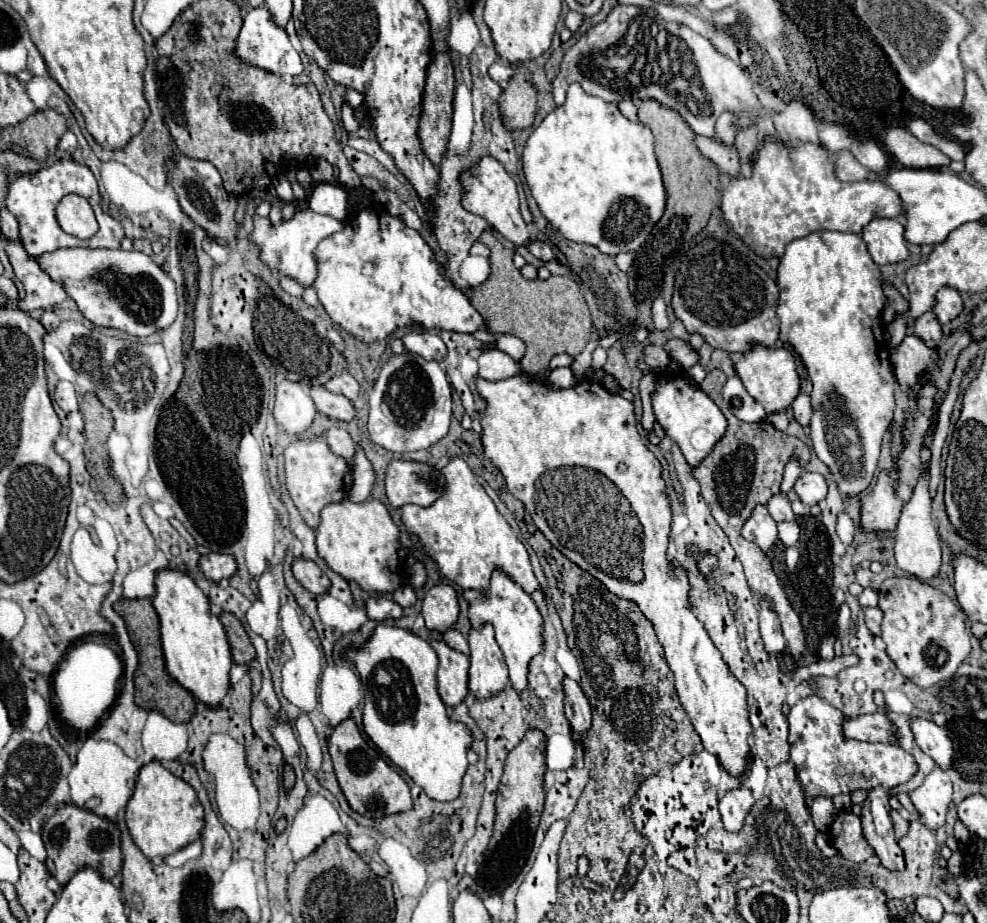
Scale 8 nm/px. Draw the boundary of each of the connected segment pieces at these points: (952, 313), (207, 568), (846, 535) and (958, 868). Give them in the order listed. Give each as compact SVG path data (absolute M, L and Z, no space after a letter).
M945 286L945 290L937 290L937 302L933 306L933 312L937 314L937 320L941 324L953 320L959 316L963 308L963 302L961 302L961 294L949 286Z
M207 554L201 558L199 566L205 578L209 578L211 582L221 582L223 578L231 578L237 570L233 556L225 556L225 554Z
M841 512L841 514L837 516L837 536L841 538L841 542L843 542L843 544L851 544L855 530L857 530L857 528L855 528L853 520L851 520L845 512Z
M954 852L950 859L947 861L946 869L952 876L957 876L963 871L963 868L963 857L961 852Z

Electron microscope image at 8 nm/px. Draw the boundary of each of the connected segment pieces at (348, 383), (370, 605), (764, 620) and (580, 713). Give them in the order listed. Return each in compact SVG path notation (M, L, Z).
M347 372L331 378L331 380L325 384L325 388L327 388L329 392L347 396L351 402L355 402L357 396L359 396L359 384L357 384L357 380L355 380L351 374L347 374Z
M377 596L377 598L369 598L369 600L367 600L365 612L367 612L367 616L369 616L371 620L385 622L385 620L389 620L389 616L391 616L391 620L401 618L403 608L401 608L397 602L393 602L393 600L387 600L387 598L383 598L383 596Z
M771 602L759 604L759 630L761 630L763 644L765 644L765 652L769 656L785 652L785 640L783 640L783 634L781 634L779 618L771 610Z
M571 678L563 680L563 690L565 690L565 716L569 720L571 730L579 736L579 742L585 744L585 734L589 732L591 726L591 708L587 698L583 696L579 684Z

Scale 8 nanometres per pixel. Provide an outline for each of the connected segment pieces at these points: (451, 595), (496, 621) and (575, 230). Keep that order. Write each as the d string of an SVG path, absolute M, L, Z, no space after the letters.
M447 584L433 586L423 600L421 614L425 618L427 630L447 632L453 628L459 616L459 604L457 604L457 592Z
M495 570L491 576L491 590L487 598L481 598L477 602L471 602L467 618L471 622L471 628L479 630L485 624L491 624L495 628L495 640L501 646L507 666L509 666L509 678L511 686L521 692L529 684L529 662L533 656L541 654L543 646L543 618L531 600L529 594L525 594L513 580L509 580L503 572Z
M577 82L569 86L565 104L549 112L527 138L523 172L541 214L553 228L557 228L567 240L591 244L609 256L635 252L645 244L653 226L663 216L665 190L653 152L651 130L641 122L629 122L615 104L585 94Z

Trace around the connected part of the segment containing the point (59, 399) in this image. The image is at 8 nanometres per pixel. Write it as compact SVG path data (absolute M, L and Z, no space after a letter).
M59 382L55 388L55 402L65 410L65 412L73 412L79 408L77 404L77 394L71 382Z

